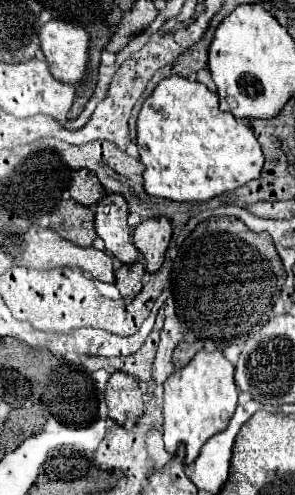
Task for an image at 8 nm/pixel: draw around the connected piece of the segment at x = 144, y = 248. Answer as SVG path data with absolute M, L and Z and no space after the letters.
M152 217L142 221L134 229L134 245L146 257L146 271L154 273L160 269L164 261L164 253L168 249L172 237L172 225L166 217Z

